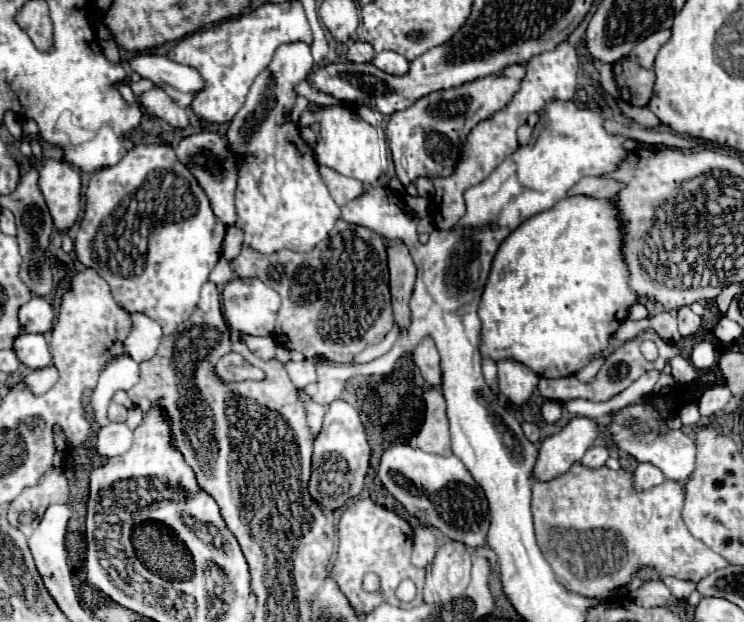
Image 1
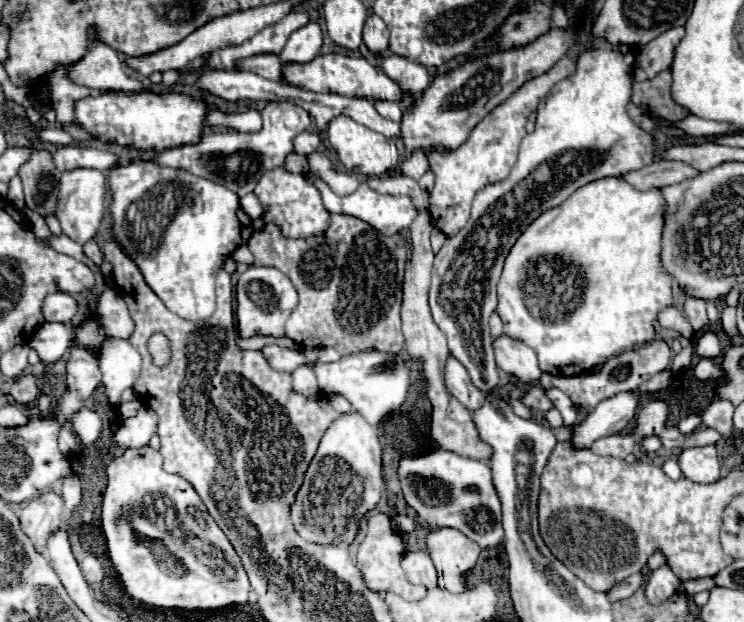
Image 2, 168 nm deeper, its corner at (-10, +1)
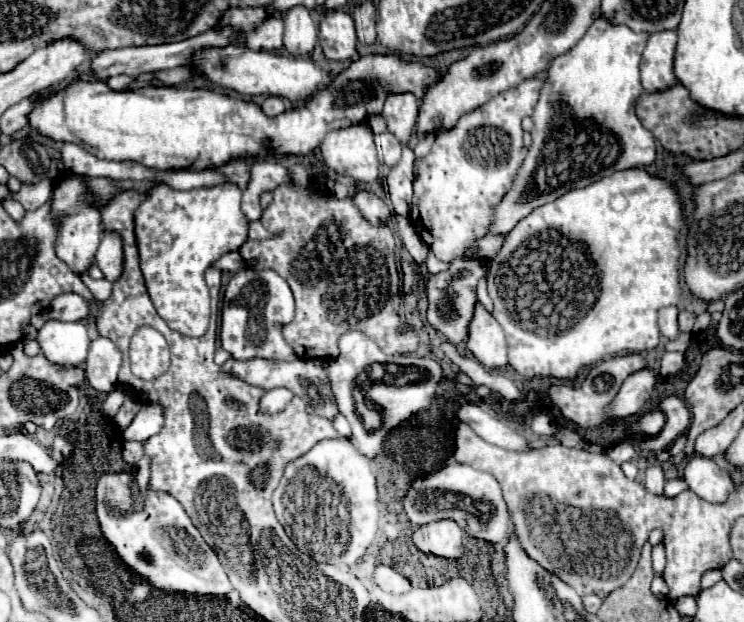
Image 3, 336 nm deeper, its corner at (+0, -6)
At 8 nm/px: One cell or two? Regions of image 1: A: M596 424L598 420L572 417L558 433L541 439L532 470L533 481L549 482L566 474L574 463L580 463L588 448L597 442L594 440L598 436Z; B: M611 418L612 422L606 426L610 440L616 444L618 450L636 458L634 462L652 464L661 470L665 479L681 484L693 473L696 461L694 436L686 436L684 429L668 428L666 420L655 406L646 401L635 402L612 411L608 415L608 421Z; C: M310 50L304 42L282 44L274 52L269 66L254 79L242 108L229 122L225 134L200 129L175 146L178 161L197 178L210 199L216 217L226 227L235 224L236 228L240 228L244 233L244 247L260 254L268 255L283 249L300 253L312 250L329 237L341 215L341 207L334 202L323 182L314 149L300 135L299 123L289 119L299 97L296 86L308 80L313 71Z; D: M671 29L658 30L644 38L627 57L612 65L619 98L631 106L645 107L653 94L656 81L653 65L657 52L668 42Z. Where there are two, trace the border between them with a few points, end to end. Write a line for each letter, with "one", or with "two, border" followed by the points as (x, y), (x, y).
A: one
B: one
C: two, border (223, 135), (227, 149), (235, 158), (235, 223)
D: two, border (628, 57), (631, 57), (643, 67), (652, 69)

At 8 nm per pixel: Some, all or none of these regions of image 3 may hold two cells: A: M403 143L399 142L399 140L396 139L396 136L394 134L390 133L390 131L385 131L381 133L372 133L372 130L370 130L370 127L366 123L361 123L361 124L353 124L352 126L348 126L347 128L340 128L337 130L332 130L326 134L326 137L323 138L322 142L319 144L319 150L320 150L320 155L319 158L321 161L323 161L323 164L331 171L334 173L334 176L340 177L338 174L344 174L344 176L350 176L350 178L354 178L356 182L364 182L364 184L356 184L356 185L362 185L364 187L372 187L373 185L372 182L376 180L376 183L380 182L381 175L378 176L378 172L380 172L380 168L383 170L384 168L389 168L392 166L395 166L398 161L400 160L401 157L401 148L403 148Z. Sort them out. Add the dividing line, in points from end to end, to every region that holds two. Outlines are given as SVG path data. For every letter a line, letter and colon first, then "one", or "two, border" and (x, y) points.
A: two, border (373, 133), (372, 139), (382, 166)

